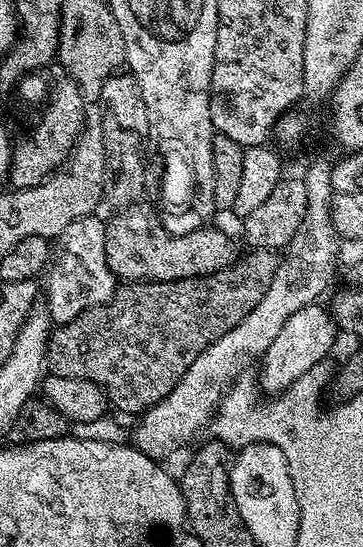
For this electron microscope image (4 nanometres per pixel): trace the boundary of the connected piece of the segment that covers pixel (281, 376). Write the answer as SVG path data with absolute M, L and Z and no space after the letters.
M313 304L292 312L292 316L284 320L284 328L280 328L280 336L276 336L276 340L272 340L272 344L266 349L260 364L262 384L268 392L267 395L277 395L296 380L300 380L300 376L304 376L314 366L323 365L338 337L338 324L325 305Z

